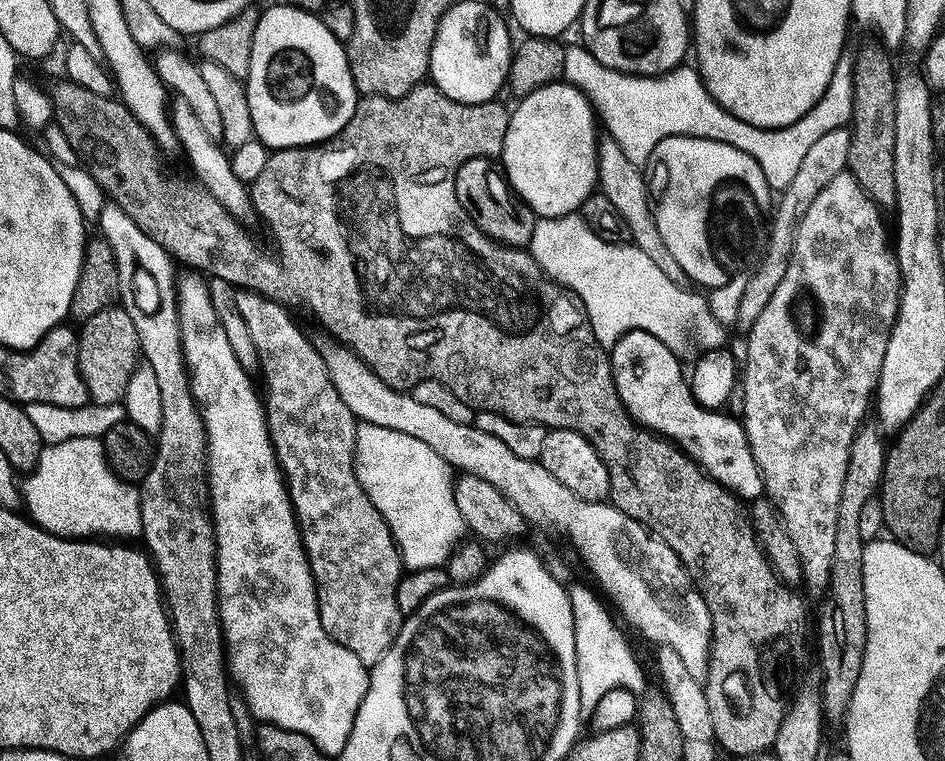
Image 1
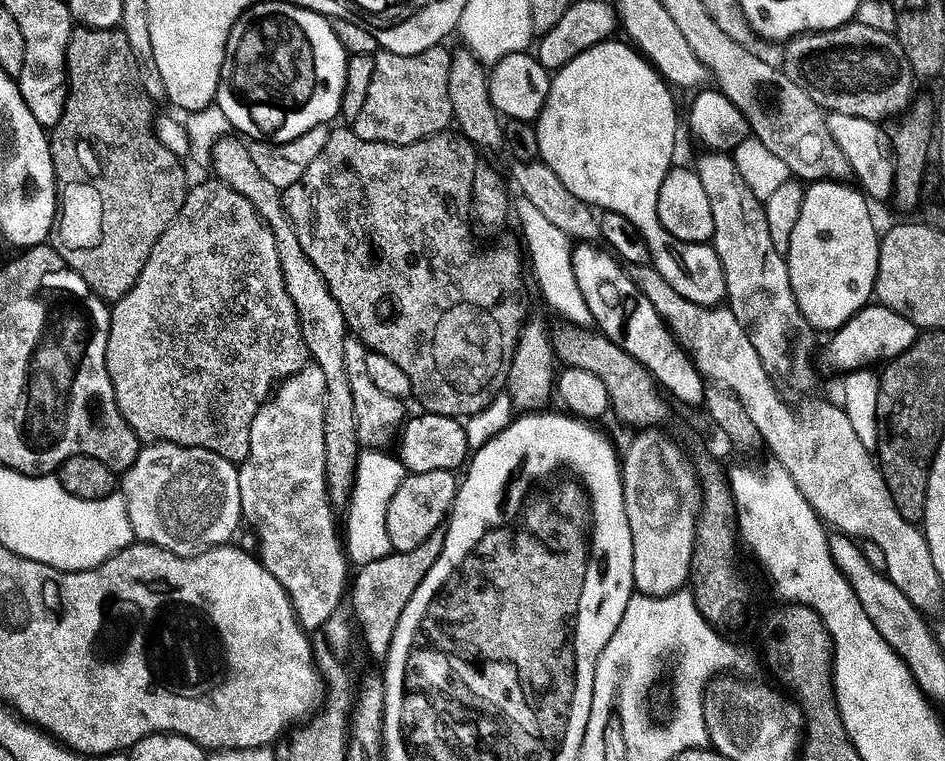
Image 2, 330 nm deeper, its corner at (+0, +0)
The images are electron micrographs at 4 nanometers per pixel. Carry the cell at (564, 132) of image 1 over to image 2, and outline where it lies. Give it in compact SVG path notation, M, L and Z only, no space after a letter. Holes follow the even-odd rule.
M616 43L599 44L591 48L590 51L582 53L581 56L572 56L569 59L569 64L560 73L557 71L553 75L552 89L546 98L546 106L542 110L540 119L535 121L534 124L538 134L538 146L540 147L539 159L546 166L550 166L550 170L554 170L554 174L558 174L558 178L562 178L563 184L566 185L566 190L570 190L570 194L574 194L583 204L595 206L597 209L605 212L622 214L622 218L630 218L630 222L634 222L634 226L638 226L646 246L650 246L650 254L652 255L651 267L655 268L658 274L662 274L662 278L666 278L666 282L670 282L670 286L674 286L674 290L678 290L678 294L682 294L682 298L686 298L686 302L694 302L703 308L719 308L727 301L728 291L726 290L726 274L722 270L722 262L716 258L715 248L703 244L681 244L680 241L675 240L665 230L658 214L662 182L666 182L668 173L674 167L672 159L676 156L676 131L680 128L680 120L676 117L676 100L672 97L673 89L667 80L631 43Z

